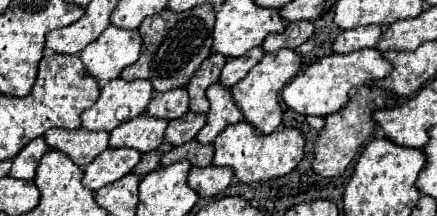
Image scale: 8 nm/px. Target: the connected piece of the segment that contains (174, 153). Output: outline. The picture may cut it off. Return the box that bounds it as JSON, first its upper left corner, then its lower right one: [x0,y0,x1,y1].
[160,139,214,167]

